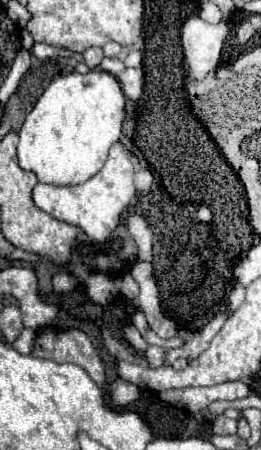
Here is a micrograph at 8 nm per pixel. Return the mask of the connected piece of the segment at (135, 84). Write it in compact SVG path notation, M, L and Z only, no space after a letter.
M128 67L118 75L118 81L122 85L122 91L128 99L138 101L144 89L144 69L142 67Z

